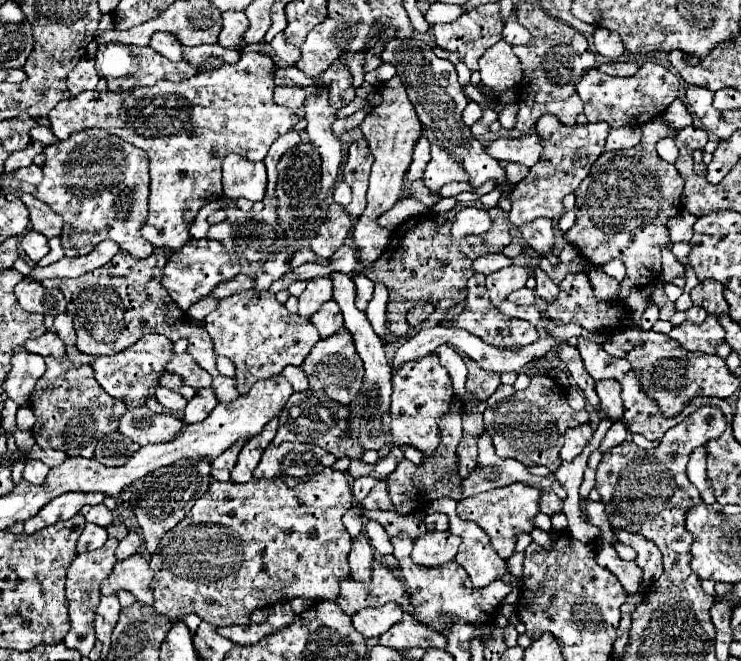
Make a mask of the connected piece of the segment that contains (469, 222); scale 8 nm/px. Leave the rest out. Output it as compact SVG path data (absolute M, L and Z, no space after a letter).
M467 207L455 215L455 221L451 227L451 237L463 239L469 235L481 235L481 233L487 233L491 229L491 225L493 225L493 221L491 221L487 209Z

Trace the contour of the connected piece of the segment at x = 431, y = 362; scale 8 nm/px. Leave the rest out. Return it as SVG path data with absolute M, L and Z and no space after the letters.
M437 353L427 355L419 361L409 361L401 365L401 369L393 375L393 395L391 395L391 429L393 443L385 443L377 453L385 457L393 447L411 445L419 449L425 457L433 457L441 443L439 421L451 411L453 401L453 385L449 381L449 373L439 363Z

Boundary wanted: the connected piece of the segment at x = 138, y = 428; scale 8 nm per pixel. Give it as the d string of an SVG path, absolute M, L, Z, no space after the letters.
M137 407L127 411L119 419L119 431L139 445L149 445L157 441L167 441L181 429L181 419L169 413L151 413L147 407Z

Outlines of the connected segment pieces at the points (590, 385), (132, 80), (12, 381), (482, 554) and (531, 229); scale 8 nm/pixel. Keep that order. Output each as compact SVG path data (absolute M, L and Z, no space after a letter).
M562 343L557 347L557 357L565 363L565 367L569 369L571 377L575 379L575 383L579 385L579 389L585 393L587 403L597 409L597 393L595 393L595 381L589 377L580 353L576 347L572 347L566 343Z
M107 43L107 45L99 45L97 51L97 73L109 83L109 91L127 91L139 85L155 85L161 79L169 79L169 81L183 81L189 79L201 71L207 69L217 69L221 67L225 61L221 61L219 57L209 57L207 63L203 67L193 67L187 61L181 61L177 65L173 65L173 61L165 61L165 57L161 57L155 49L151 47L133 47L133 45L119 45L119 43Z
M15 349L13 361L11 361L11 371L5 377L3 389L17 405L25 405L29 395L35 389L37 379L43 373L45 373L45 361L41 355L33 355L25 349Z
M442 497L430 502L422 511L428 515L434 512L445 513L449 518L449 532L453 535L459 535L461 537L461 545L459 545L459 553L455 557L455 561L467 571L467 575L471 577L471 583L473 587L481 589L481 587L487 587L489 583L493 583L495 579L499 579L503 573L507 573L507 563L495 553L495 549L491 547L491 541L489 537L485 535L485 531L481 531L481 527L473 521L463 521L456 512L457 501L451 498Z
M539 217L537 221L523 225L519 229L523 233L523 239L529 247L529 251L543 255L543 257L551 257L553 255L553 243L555 243L555 233L553 233L553 223L549 219Z

